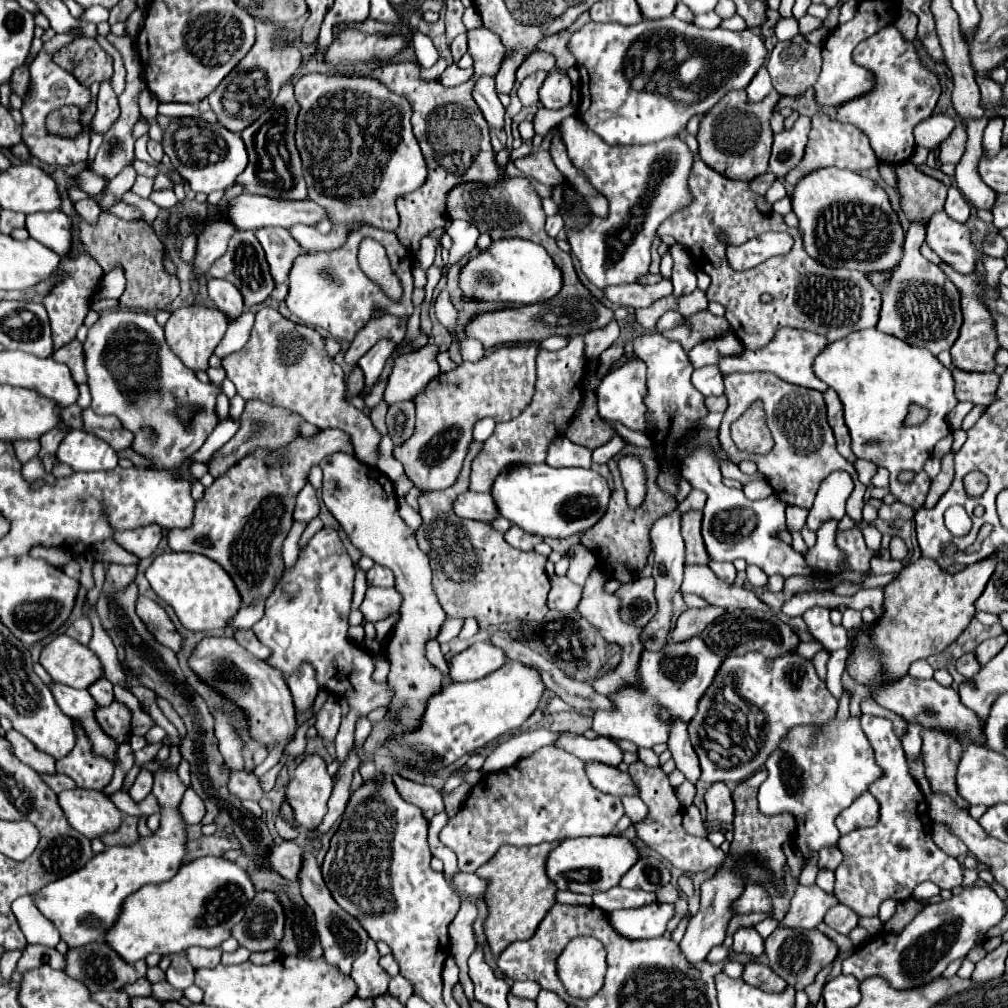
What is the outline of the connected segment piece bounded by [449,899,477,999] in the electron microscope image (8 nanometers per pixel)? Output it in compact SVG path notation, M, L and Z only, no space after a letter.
M461 899L461 909L455 917L455 921L449 927L451 947L449 953L453 955L457 967L459 967L459 983L465 989L465 995L473 997L473 983L467 975L467 959L475 949L475 933L473 933L473 921L477 917L477 907L469 899Z

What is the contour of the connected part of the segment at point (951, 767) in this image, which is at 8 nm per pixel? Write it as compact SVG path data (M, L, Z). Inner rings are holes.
M923 731L923 765L925 777L935 793L951 797L957 807L969 809L969 803L959 797L955 773L963 753L963 747L951 739L951 735L935 735L935 731Z

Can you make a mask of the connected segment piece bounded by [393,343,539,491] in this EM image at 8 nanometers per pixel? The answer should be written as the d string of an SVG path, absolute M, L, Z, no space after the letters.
M503 345L493 349L491 353L485 353L475 363L461 363L449 373L439 373L435 379L429 381L429 385L413 399L417 405L417 425L413 437L397 447L393 451L395 459L399 459L405 467L405 473L421 491L437 491L447 489L455 483L455 479L461 473L463 459L469 451L469 445L473 441L473 425L479 419L491 417L497 423L511 421L523 413L523 409L531 403L533 391L535 391L535 357L539 353L539 345Z

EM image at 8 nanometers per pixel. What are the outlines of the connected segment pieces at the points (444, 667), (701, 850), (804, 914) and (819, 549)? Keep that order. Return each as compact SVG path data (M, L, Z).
M437 641L427 645L427 659L445 675L445 683L451 683L451 679L449 679L449 661L447 661L447 657L441 653Z
M635 761L629 765L629 775L635 779L639 791L641 791L641 799L647 803L649 807L649 815L643 823L637 823L637 835L659 855L663 855L667 861L671 861L671 865L683 873L699 873L699 871L707 871L707 869L717 869L723 861L725 861L725 853L711 845L709 839L699 839L689 835L683 827L681 827L681 817L683 817L683 807L675 795L675 789L671 787L667 775L663 773L661 767L647 767L643 761Z
M799 885L793 899L791 899L791 909L781 921L781 927L791 927L791 929L815 929L825 913L839 904L839 901L831 895L825 893L817 885Z
M837 519L823 521L817 529L817 543L807 551L805 561L811 569L819 569L823 573L835 573L835 567L839 567L839 549L835 547L835 531L837 531Z

